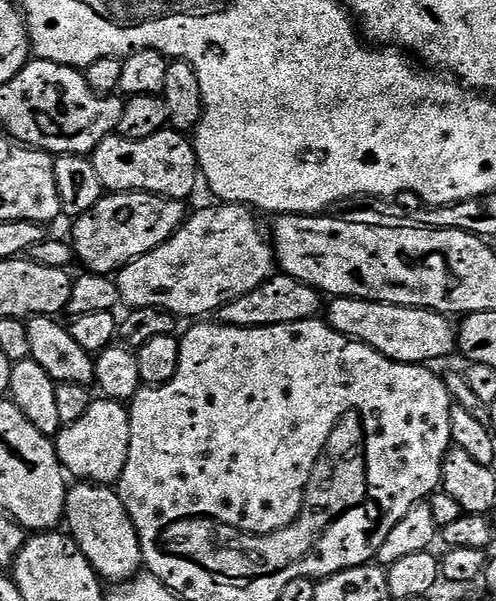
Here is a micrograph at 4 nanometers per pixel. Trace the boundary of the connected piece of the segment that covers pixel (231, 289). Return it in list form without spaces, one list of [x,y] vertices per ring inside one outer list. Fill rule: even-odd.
[[[223,202],[215,205],[217,208],[204,208],[201,212],[196,212],[185,219],[184,225],[174,233],[173,236],[166,241],[162,246],[158,246],[154,250],[150,250],[150,254],[142,254],[142,258],[131,260],[128,265],[120,269],[115,277],[116,288],[120,292],[120,299],[127,305],[129,309],[133,308],[159,308],[165,312],[171,312],[177,318],[183,316],[196,316],[192,318],[204,318],[207,312],[212,314],[219,313],[222,306],[226,306],[230,302],[234,302],[234,298],[242,298],[242,294],[250,294],[258,286],[262,286],[262,282],[273,275],[274,272],[274,249],[264,236],[260,233],[260,228],[256,225],[253,209],[242,204],[226,204]]]

